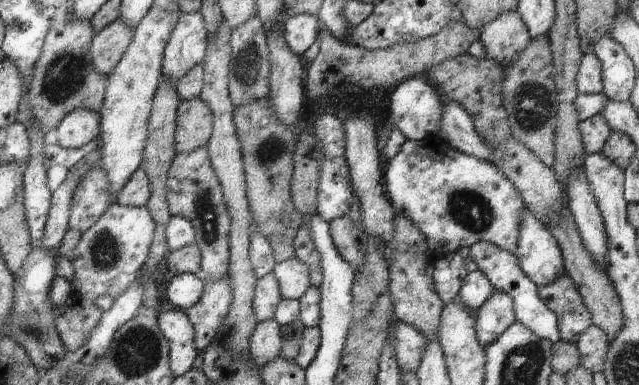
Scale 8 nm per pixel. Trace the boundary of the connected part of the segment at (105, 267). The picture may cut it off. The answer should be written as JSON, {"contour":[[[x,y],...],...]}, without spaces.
{"contour":[[[112,203],[107,211],[86,232],[81,234],[70,260],[74,269],[73,279],[69,282],[72,291],[66,303],[79,304],[84,300],[96,300],[98,297],[119,297],[134,281],[148,258],[149,248],[155,233],[155,222],[146,207],[127,207]]]}

